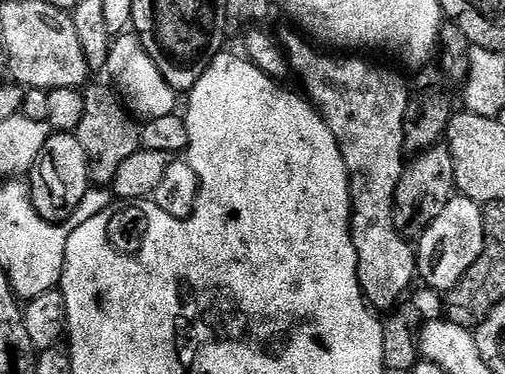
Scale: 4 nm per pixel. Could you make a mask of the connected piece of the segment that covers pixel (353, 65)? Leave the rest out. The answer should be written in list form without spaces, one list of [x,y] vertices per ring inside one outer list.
[[[298,31],[295,32],[287,32],[284,36],[281,36],[281,47],[283,53],[287,55],[287,66],[293,73],[293,76],[295,72],[296,78],[303,83],[304,89],[302,88],[302,91],[305,93],[306,99],[310,100],[311,103],[319,109],[319,113],[323,115],[323,121],[327,123],[329,130],[333,130],[333,138],[337,138],[337,146],[341,146],[341,158],[345,158],[345,166],[349,170],[349,186],[351,187],[351,237],[353,238],[353,246],[357,250],[357,258],[359,259],[359,285],[361,286],[363,297],[366,298],[368,305],[370,305],[376,313],[387,314],[406,297],[403,295],[410,290],[411,283],[415,280],[415,252],[407,245],[410,243],[400,234],[395,225],[395,195],[397,194],[397,182],[401,182],[405,167],[403,143],[405,142],[405,110],[407,109],[407,102],[409,99],[407,84],[393,69],[378,68],[377,65],[370,64],[367,60],[358,60],[358,58],[355,57],[358,55],[331,54],[335,56],[326,56],[325,53],[318,52],[318,50],[323,50],[316,47],[314,43],[308,42]]]

